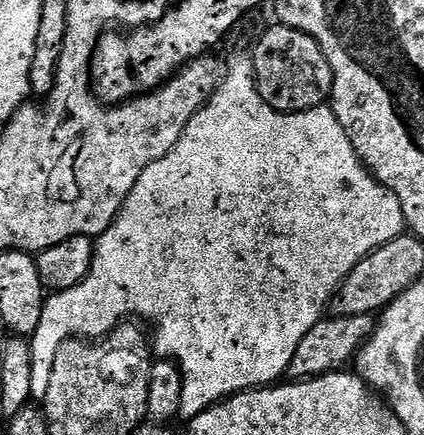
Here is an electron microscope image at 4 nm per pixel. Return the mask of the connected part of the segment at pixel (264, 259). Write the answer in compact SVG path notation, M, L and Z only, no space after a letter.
M244 56L241 62L232 58L226 62L219 86L210 96L208 103L194 116L194 120L186 124L186 132L182 132L178 144L174 144L174 148L170 148L170 152L166 152L162 160L154 160L154 164L150 164L150 168L146 168L146 172L138 176L138 184L134 184L130 196L122 204L110 228L95 239L96 251L86 280L82 280L82 284L74 288L52 292L45 297L42 321L30 336L34 352L33 399L43 400L46 396L46 388L50 388L50 372L54 368L58 348L63 342L69 342L72 338L99 340L121 325L122 320L127 319L124 318L127 314L152 314L153 320L156 321L155 353L161 359L174 360L180 367L181 419L197 418L202 411L231 398L233 394L279 383L287 375L290 360L294 360L294 352L298 349L298 344L302 344L302 336L306 336L306 332L310 332L310 328L314 328L314 324L318 324L321 318L325 317L327 310L324 309L327 306L329 309L346 276L350 276L353 268L367 254L394 240L399 234L405 233L405 230L404 213L402 204L398 204L398 196L394 196L394 192L385 188L364 165L354 144L350 144L350 136L346 136L342 124L338 124L331 108L322 105L297 114L283 114L270 108L270 104L262 100L256 87L256 73L251 57Z

